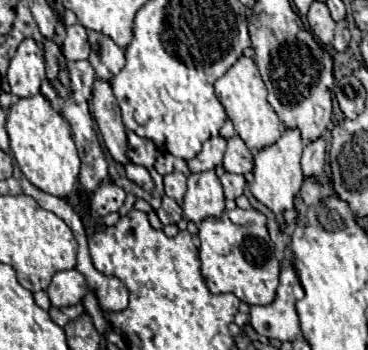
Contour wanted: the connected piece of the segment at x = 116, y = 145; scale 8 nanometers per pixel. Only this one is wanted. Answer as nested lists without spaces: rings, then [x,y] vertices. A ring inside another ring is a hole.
[[[95,78],[91,102],[93,102],[93,116],[97,120],[107,150],[117,162],[127,164],[129,160],[125,160],[125,126],[121,122],[121,110],[107,80]]]

